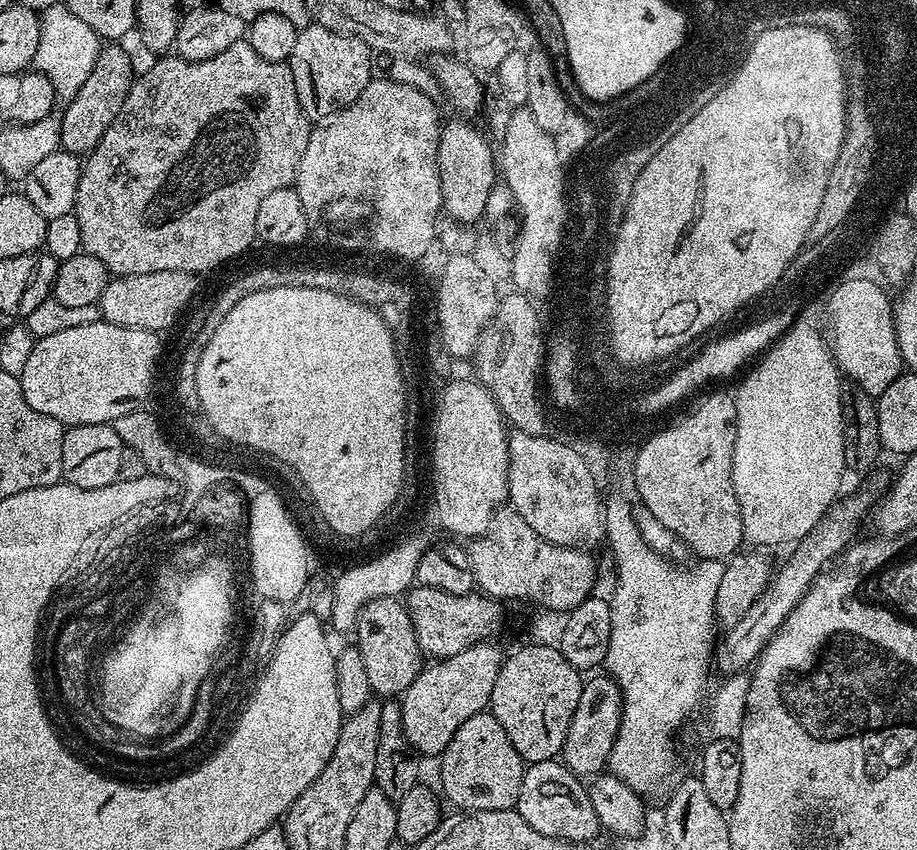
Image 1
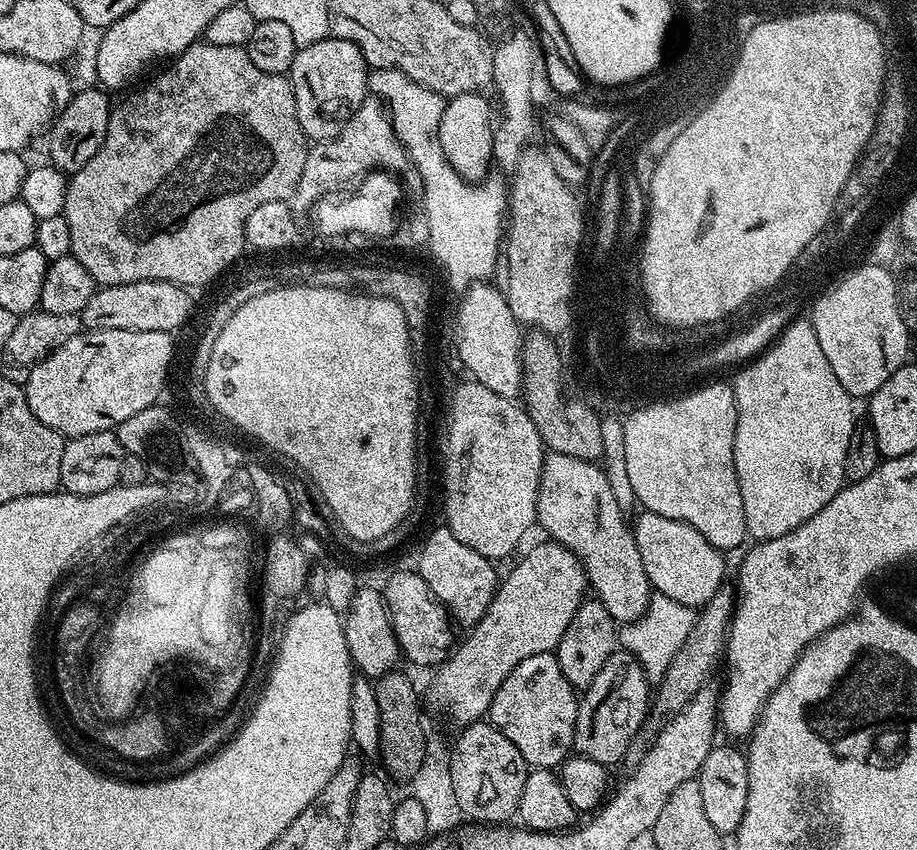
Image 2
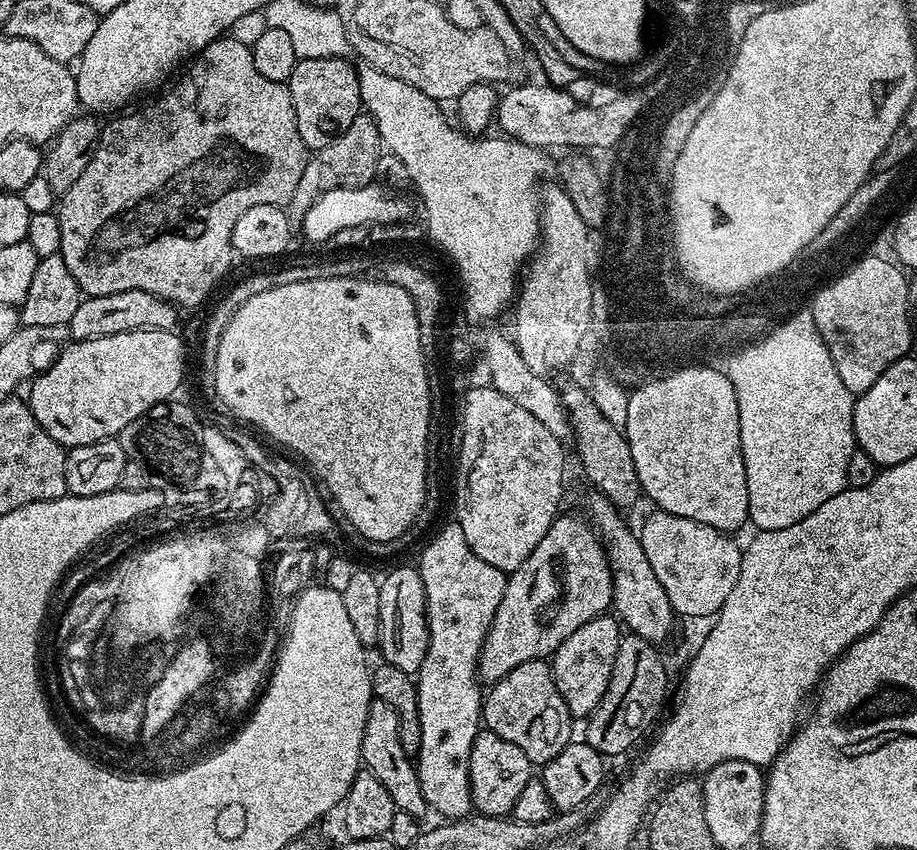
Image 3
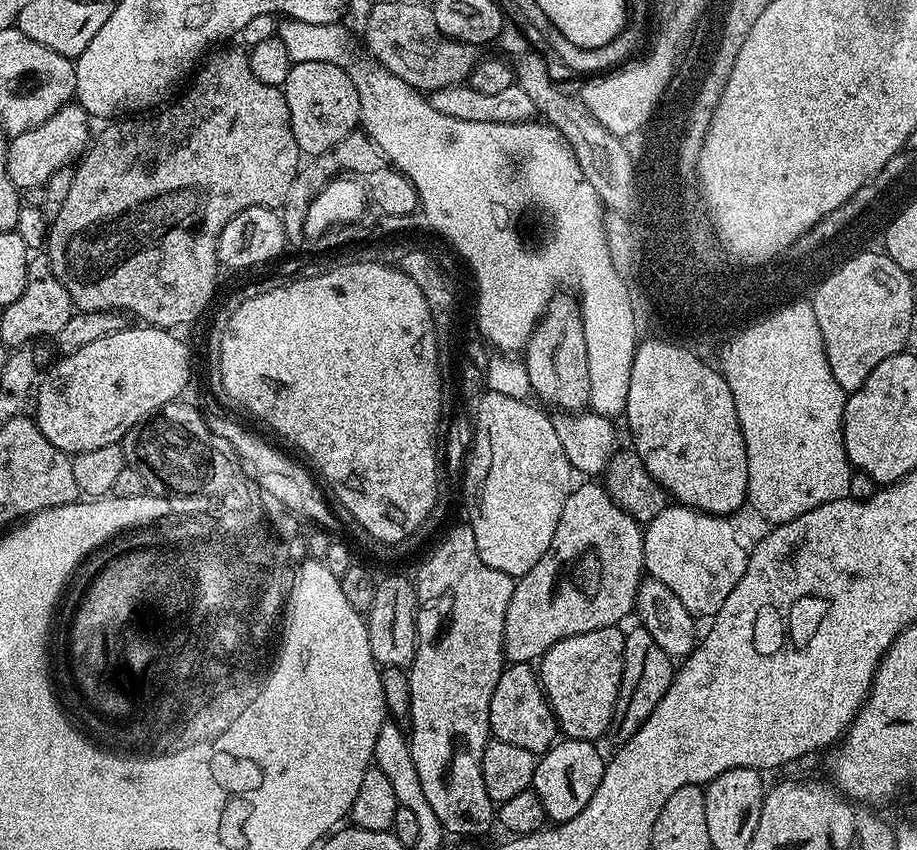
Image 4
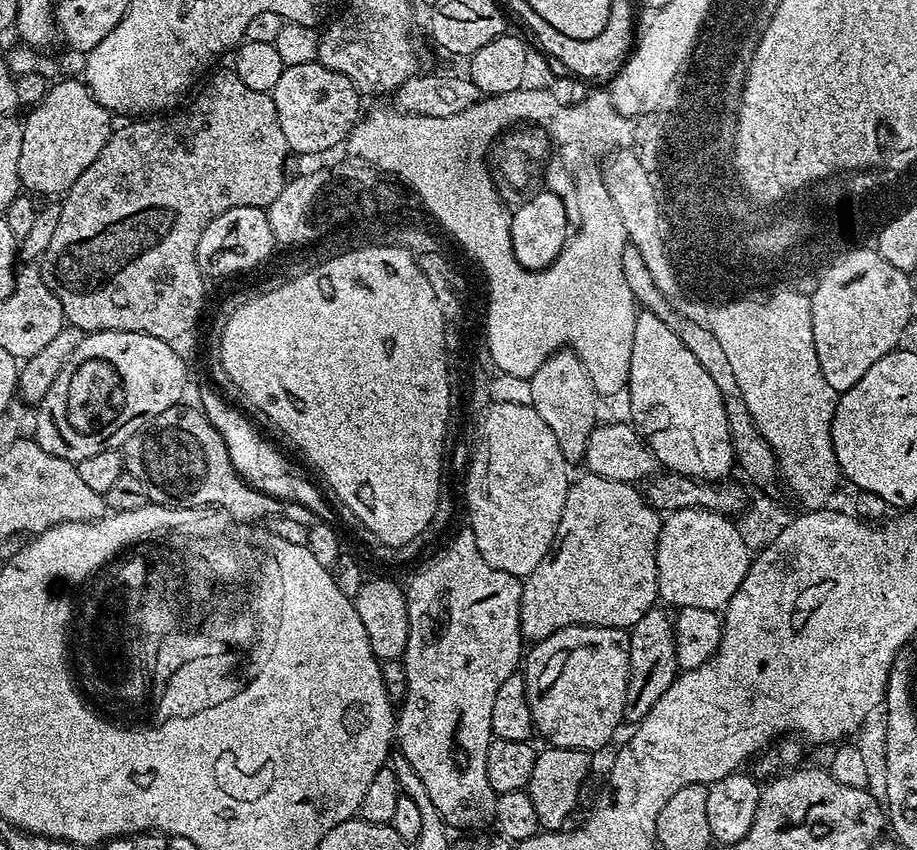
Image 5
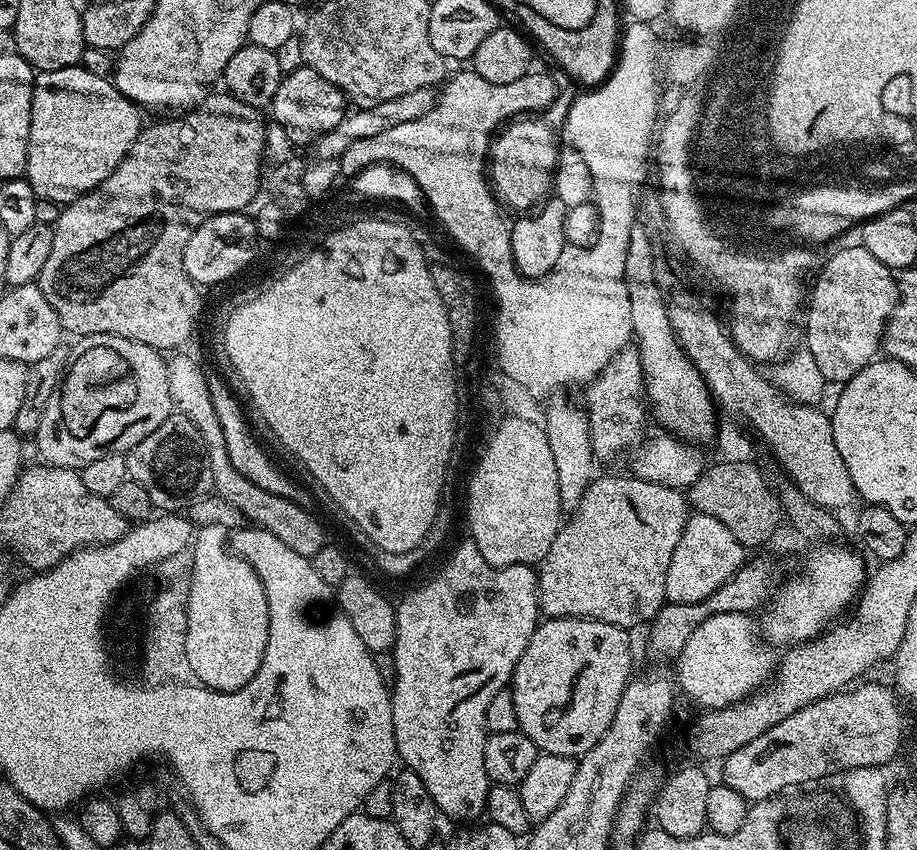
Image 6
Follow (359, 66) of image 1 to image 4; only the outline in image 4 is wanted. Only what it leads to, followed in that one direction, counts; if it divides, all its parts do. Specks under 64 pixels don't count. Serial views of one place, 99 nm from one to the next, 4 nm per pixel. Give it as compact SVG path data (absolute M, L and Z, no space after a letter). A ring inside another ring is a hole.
M298 62L282 86L286 106L290 106L290 126L305 157L321 156L329 152L342 138L357 131L360 124L360 99L354 82L338 66L330 62Z

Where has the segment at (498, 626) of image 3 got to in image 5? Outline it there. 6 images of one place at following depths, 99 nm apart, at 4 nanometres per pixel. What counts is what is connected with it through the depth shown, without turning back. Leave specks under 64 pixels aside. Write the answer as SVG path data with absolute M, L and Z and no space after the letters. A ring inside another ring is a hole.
M592 472L583 475L578 477L577 480L575 477L569 483L566 506L562 506L562 518L558 522L558 530L551 550L542 562L538 562L538 566L534 566L534 570L530 575L523 577L524 589L522 590L522 606L520 607L520 635L524 637L525 641L535 642L554 634L558 630L562 630L566 626L578 626L579 624L606 626L607 628L627 628L630 630L636 625L638 618L642 618L642 614L646 614L651 608L657 607L661 582L658 562L656 561L656 543L660 537L662 527L661 513L651 508L646 502L643 491L635 483L615 481L614 478L600 477Z

